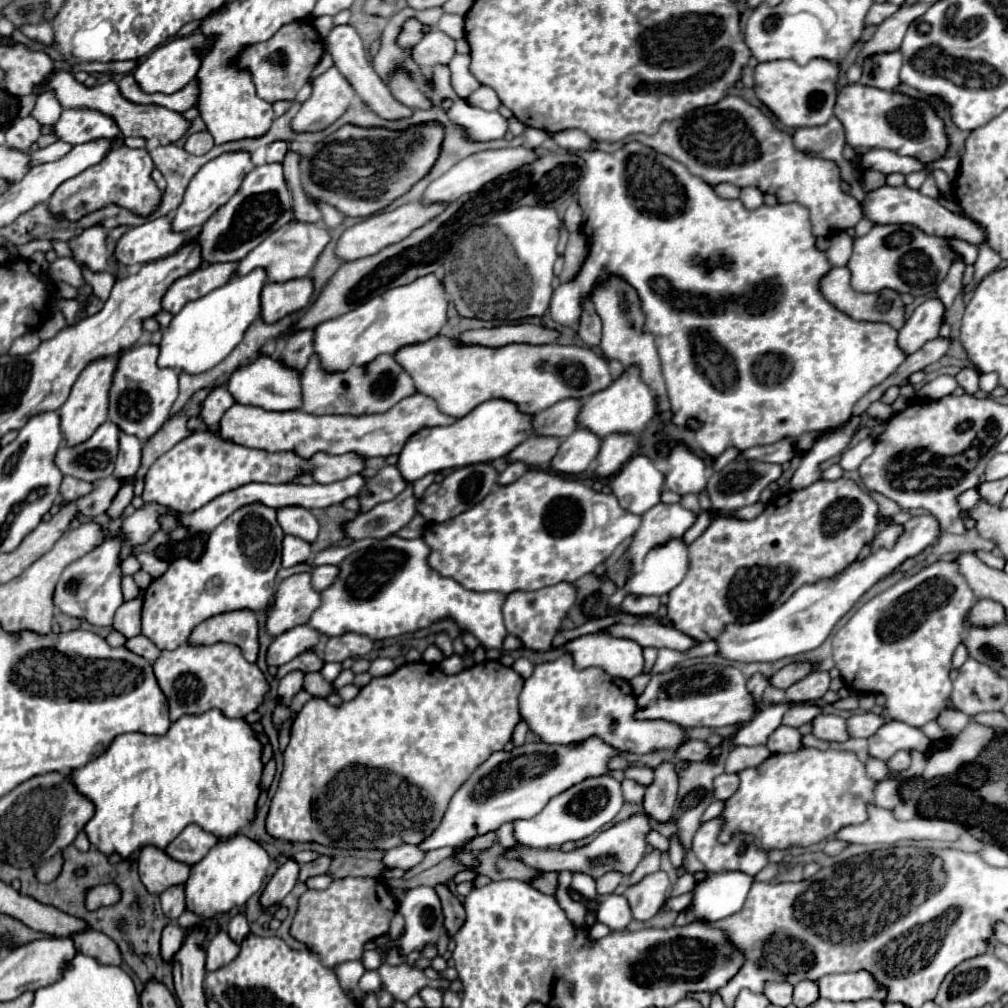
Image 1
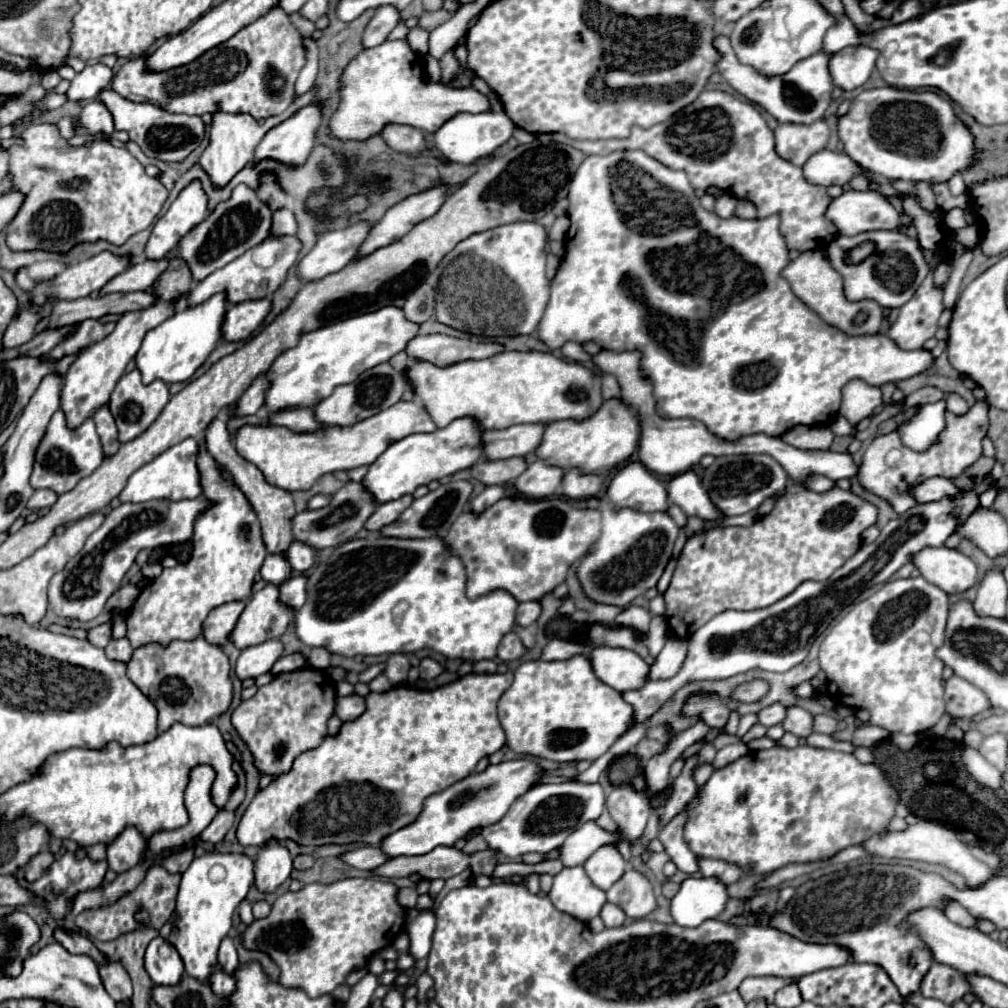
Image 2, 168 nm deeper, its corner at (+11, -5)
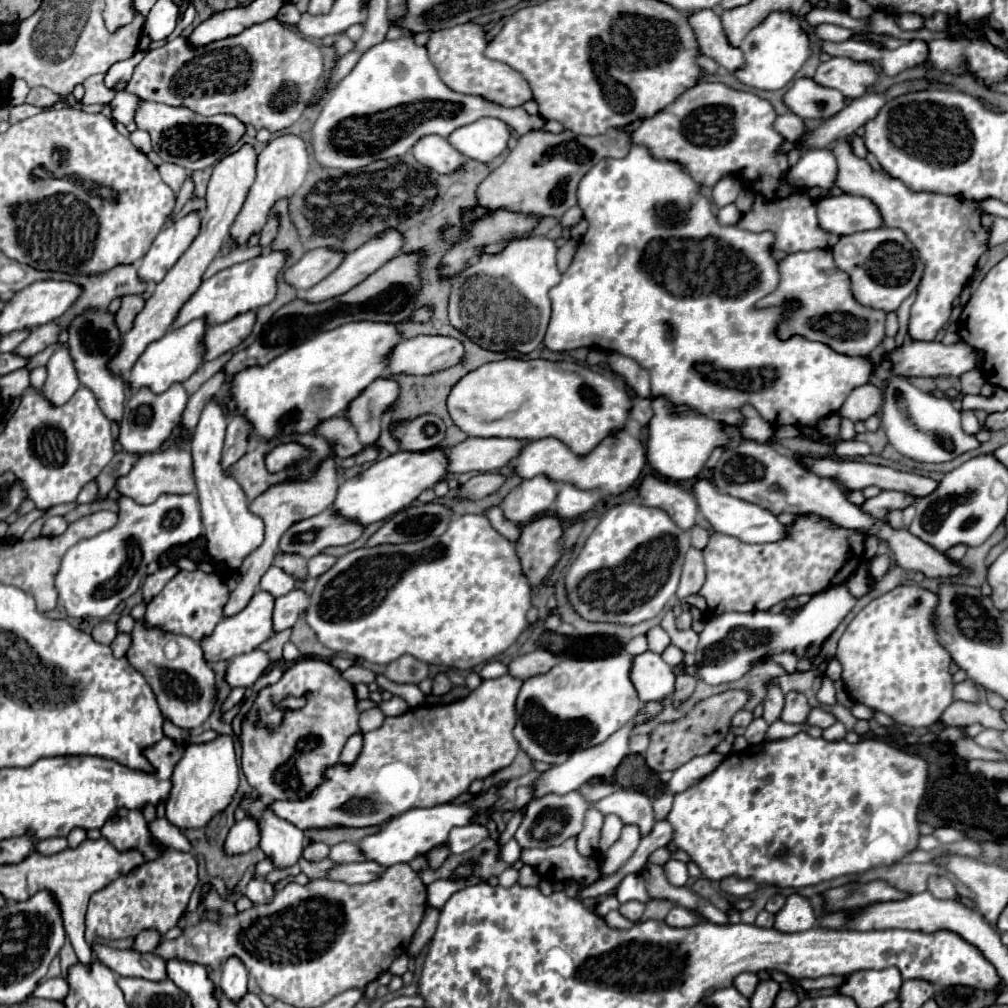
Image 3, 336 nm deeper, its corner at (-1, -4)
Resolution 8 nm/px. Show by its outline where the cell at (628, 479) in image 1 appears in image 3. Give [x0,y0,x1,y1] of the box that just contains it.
[639,476,697,532]

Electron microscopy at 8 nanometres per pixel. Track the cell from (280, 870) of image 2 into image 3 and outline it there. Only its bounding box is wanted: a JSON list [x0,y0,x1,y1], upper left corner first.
[239,794,305,868]

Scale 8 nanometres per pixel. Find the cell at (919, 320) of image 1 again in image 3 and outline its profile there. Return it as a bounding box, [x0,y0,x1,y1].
[831,140,989,340]

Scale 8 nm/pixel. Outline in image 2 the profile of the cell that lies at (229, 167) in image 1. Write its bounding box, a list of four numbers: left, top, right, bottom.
[145,179,209,259]

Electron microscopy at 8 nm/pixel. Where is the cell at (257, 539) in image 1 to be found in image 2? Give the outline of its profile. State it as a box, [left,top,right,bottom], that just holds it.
[127,439,267,649]

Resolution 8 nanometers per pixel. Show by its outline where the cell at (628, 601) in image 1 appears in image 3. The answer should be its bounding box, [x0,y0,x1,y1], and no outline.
[647,626,671,654]

